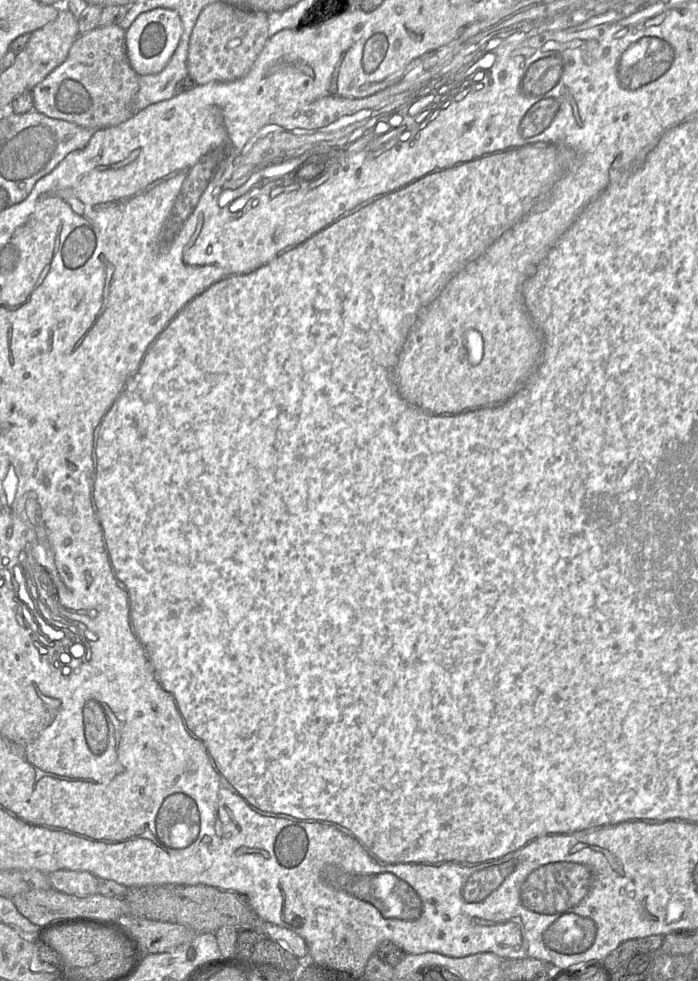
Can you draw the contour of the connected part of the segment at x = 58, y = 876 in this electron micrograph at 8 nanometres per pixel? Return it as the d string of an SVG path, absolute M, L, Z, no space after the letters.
M57 870L47 877L53 889L65 894L86 897L97 893L97 879L88 871Z

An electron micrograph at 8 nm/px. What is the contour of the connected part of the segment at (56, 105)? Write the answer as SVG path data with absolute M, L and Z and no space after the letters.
M119 24L98 27L80 35L66 60L32 90L34 110L88 129L119 125L135 113L139 75L131 67L125 43L126 30Z

